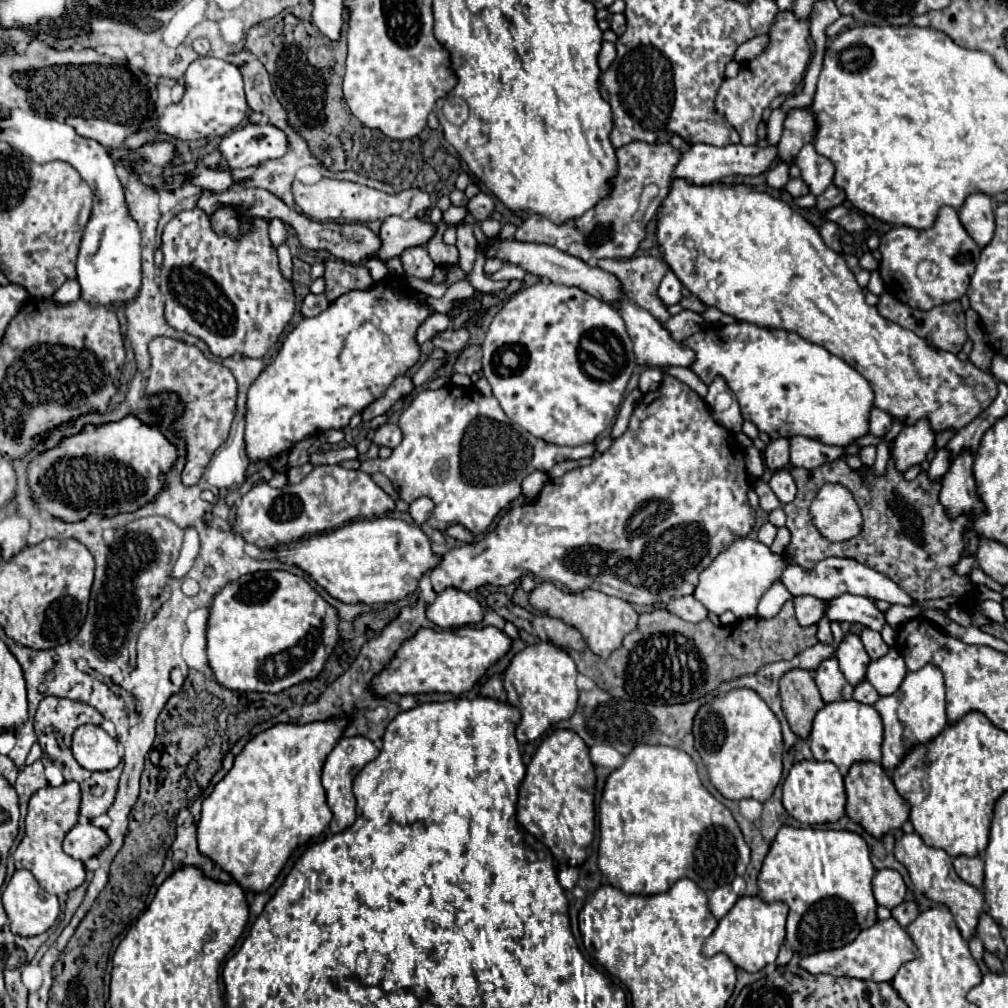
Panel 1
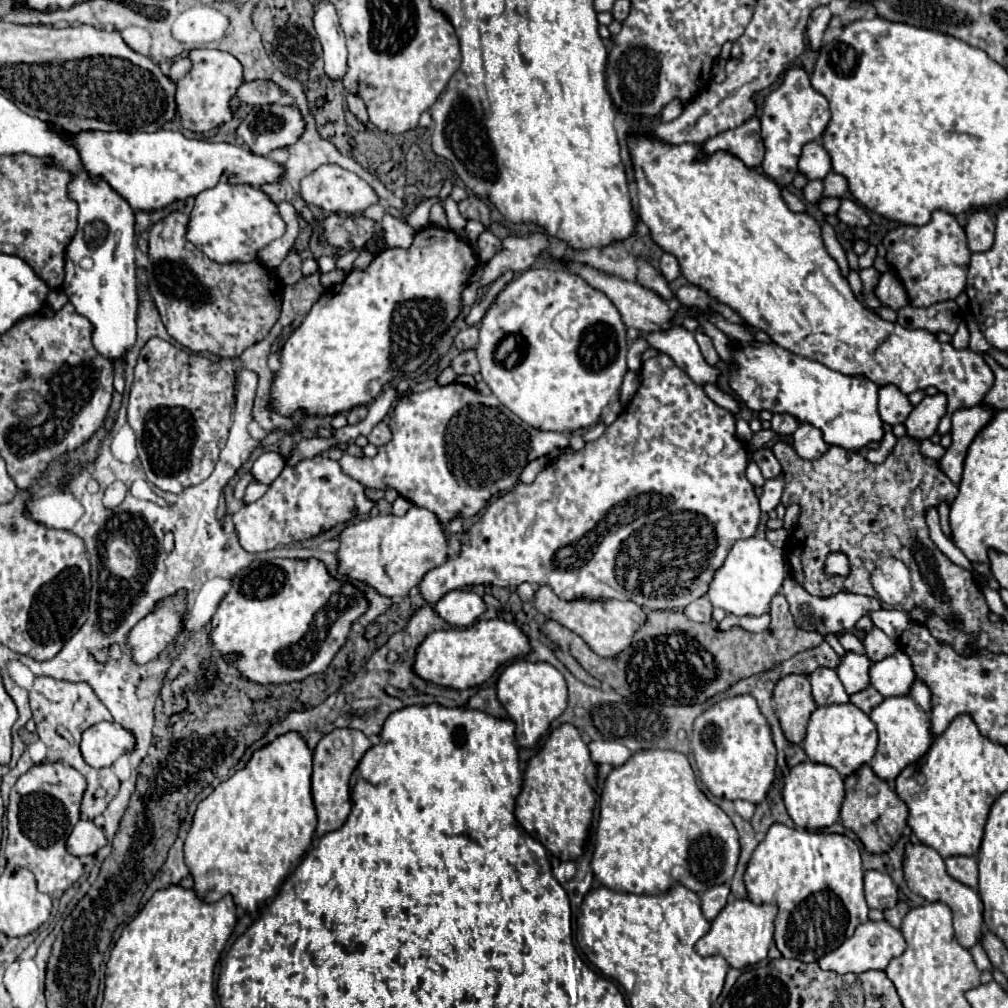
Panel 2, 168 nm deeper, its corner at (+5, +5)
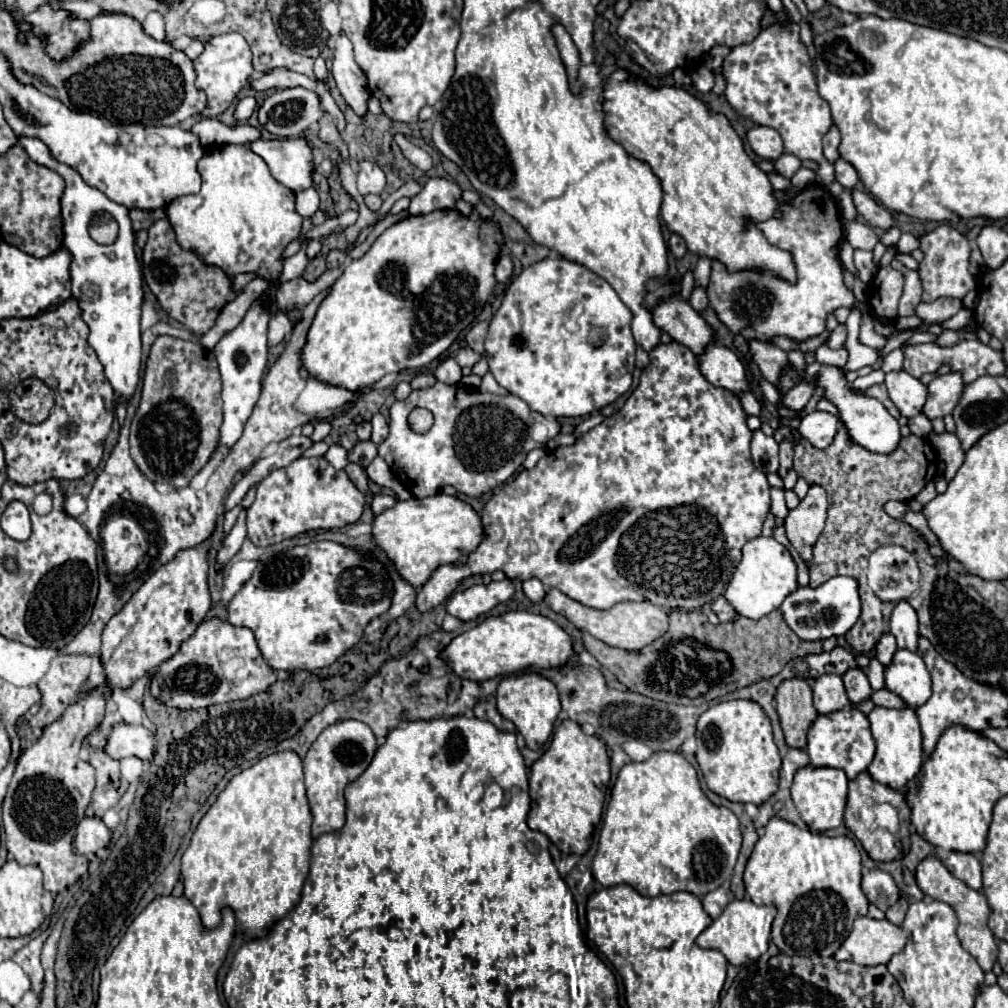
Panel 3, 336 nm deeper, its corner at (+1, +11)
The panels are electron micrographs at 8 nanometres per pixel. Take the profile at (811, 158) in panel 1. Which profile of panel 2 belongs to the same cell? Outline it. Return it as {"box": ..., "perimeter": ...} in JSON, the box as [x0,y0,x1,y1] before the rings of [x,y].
{"box":[798,142,832,180],"perimeter":[[[818,142],[806,144],[802,150],[802,156],[800,156],[800,162],[798,162],[798,170],[804,172],[808,180],[816,180],[816,178],[822,180],[826,176],[826,172],[832,170],[830,156],[824,150],[824,146]]]}

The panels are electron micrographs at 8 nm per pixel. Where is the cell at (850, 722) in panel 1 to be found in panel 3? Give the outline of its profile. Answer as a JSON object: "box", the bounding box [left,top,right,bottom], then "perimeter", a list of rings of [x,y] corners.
{"box":[806,706,876,780],"perimeter":[[[858,706],[836,710],[834,714],[818,714],[808,732],[806,752],[814,766],[830,766],[846,772],[848,780],[854,780],[860,772],[864,772],[876,752],[874,736],[870,732],[870,722],[866,714]]]}

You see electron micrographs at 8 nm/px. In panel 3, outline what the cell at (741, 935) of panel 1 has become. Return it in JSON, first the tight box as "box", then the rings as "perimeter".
{"box":[696,898,776,966],"perimeter":[[[742,898],[742,900],[732,900],[726,910],[720,914],[720,918],[716,918],[712,922],[712,926],[708,926],[698,938],[696,944],[700,948],[714,948],[720,950],[726,960],[734,966],[742,966],[748,962],[758,960],[762,954],[766,954],[768,944],[770,944],[770,930],[772,930],[772,922],[776,916],[776,908],[774,906],[756,906],[750,898]]]}

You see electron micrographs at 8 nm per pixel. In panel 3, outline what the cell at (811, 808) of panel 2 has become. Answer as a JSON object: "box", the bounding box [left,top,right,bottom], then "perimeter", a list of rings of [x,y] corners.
{"box":[790,764,848,832],"perimeter":[[[808,764],[802,770],[798,770],[798,774],[794,774],[790,792],[792,792],[792,800],[800,818],[810,826],[810,830],[824,832],[842,824],[844,808],[846,808],[846,794],[848,794],[848,778],[844,770]]]}

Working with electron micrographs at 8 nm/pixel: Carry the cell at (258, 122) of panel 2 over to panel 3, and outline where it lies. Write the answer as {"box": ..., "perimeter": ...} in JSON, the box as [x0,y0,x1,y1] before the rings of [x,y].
{"box":[258,88,322,138],"perimeter":[[[288,88],[274,92],[258,110],[258,122],[278,138],[302,134],[322,116],[320,100],[312,90]]]}

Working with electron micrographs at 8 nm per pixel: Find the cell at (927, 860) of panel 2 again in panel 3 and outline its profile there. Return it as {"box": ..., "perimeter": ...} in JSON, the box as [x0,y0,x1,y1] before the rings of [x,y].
{"box":[916,856,998,972],"perimeter":[[[928,856],[924,858],[920,864],[918,864],[918,870],[916,870],[916,880],[918,880],[918,886],[924,894],[936,898],[936,900],[942,900],[946,904],[950,904],[954,908],[954,912],[958,914],[958,920],[960,920],[960,926],[958,926],[958,940],[962,942],[962,946],[978,960],[978,964],[982,966],[984,972],[992,970],[994,962],[996,962],[996,956],[998,956],[998,944],[994,942],[994,934],[990,932],[988,928],[988,916],[990,916],[990,906],[986,902],[986,896],[978,890],[972,890],[970,886],[966,886],[962,880],[954,878],[948,868],[936,858],[936,856]]]}

